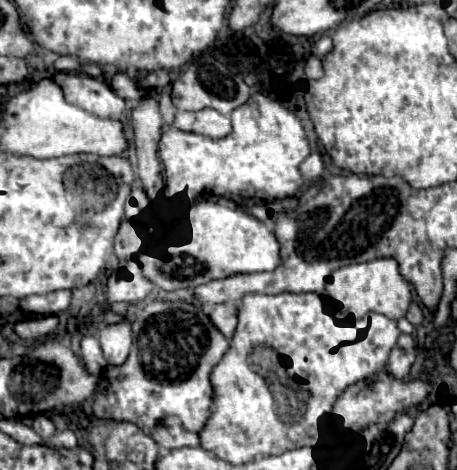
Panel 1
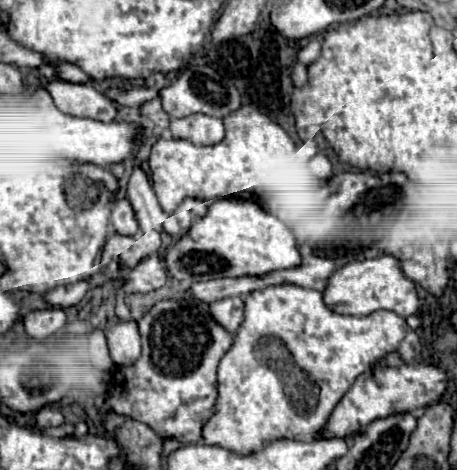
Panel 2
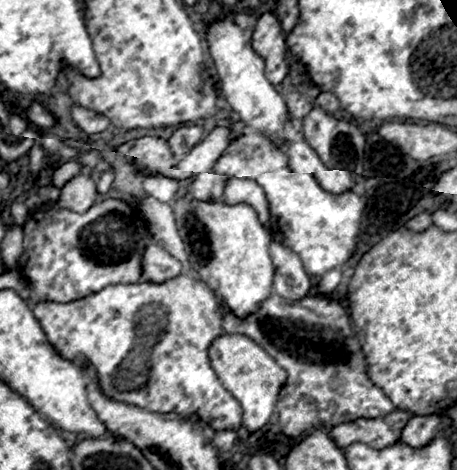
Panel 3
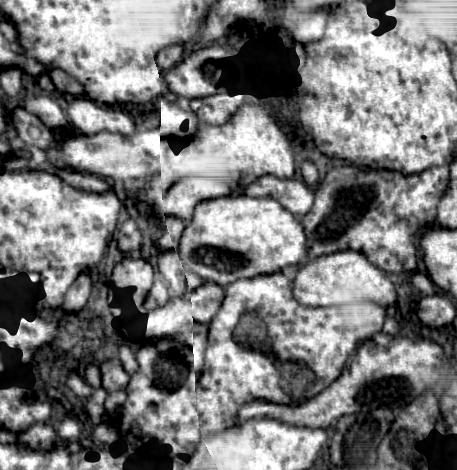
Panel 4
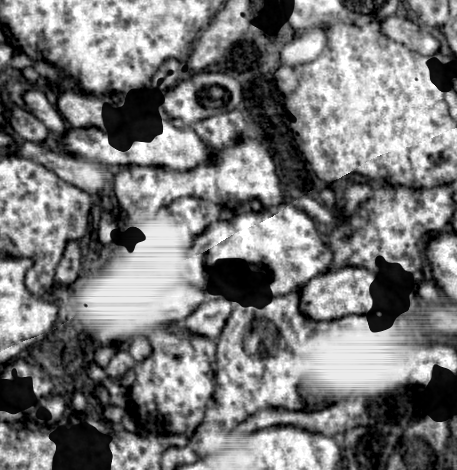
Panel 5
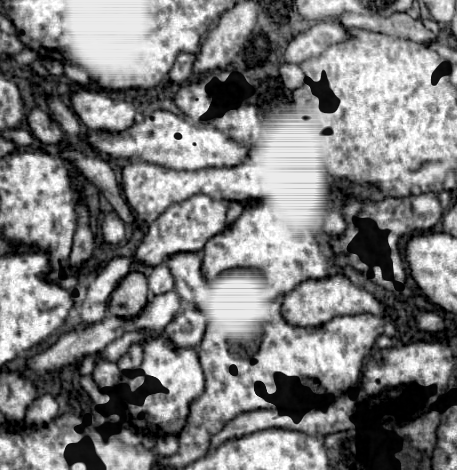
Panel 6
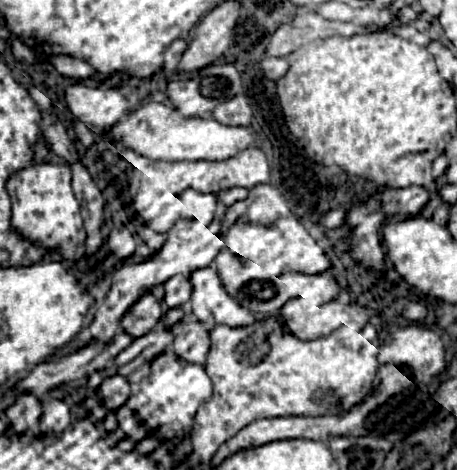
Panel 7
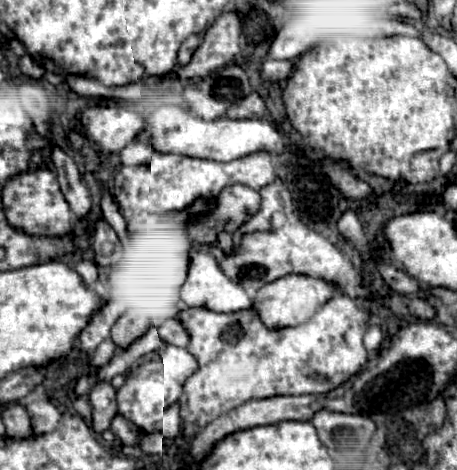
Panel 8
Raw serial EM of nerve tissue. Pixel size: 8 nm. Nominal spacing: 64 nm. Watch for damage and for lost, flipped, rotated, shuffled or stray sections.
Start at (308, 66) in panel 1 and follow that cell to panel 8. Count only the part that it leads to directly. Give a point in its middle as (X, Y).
(273, 70)

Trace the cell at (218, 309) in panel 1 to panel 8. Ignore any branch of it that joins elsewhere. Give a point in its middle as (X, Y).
(170, 330)

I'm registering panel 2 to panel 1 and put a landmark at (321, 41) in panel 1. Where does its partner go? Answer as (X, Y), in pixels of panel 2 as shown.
(312, 46)

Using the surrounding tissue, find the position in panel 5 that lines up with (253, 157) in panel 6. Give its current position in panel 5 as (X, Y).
(242, 162)

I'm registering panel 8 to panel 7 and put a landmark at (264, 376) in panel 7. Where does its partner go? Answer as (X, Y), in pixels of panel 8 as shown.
(252, 356)

